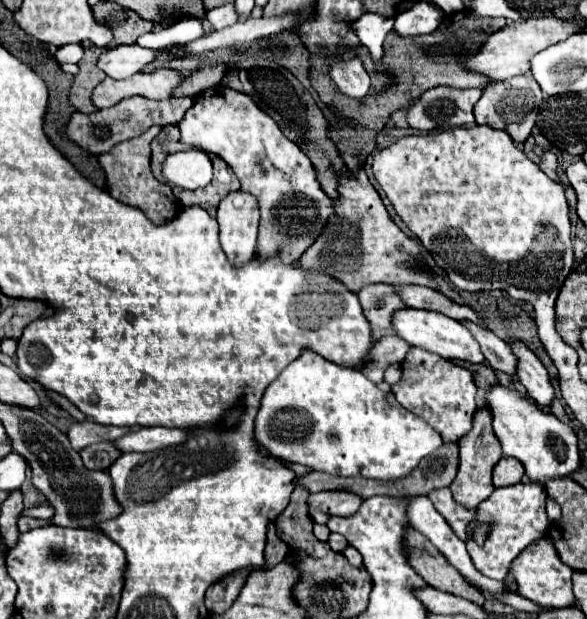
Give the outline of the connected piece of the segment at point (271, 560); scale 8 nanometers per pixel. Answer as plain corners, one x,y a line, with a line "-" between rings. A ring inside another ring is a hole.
269,521
269,531
267,531
267,545
265,545
265,567
275,567
287,557
287,545
277,537
275,525

